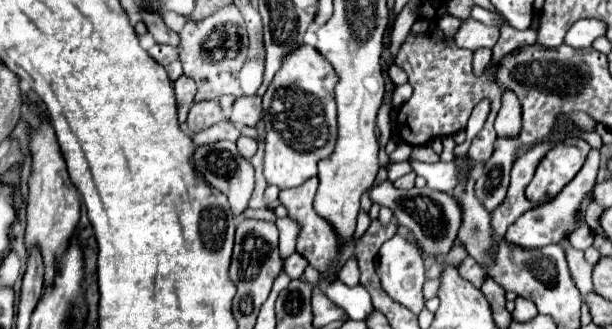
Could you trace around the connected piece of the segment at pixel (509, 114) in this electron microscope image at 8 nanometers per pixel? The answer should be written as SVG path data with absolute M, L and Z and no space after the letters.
M504 90L502 94L502 106L500 112L496 116L496 132L498 136L514 136L520 132L520 102L516 98L516 94L512 94L510 90Z

